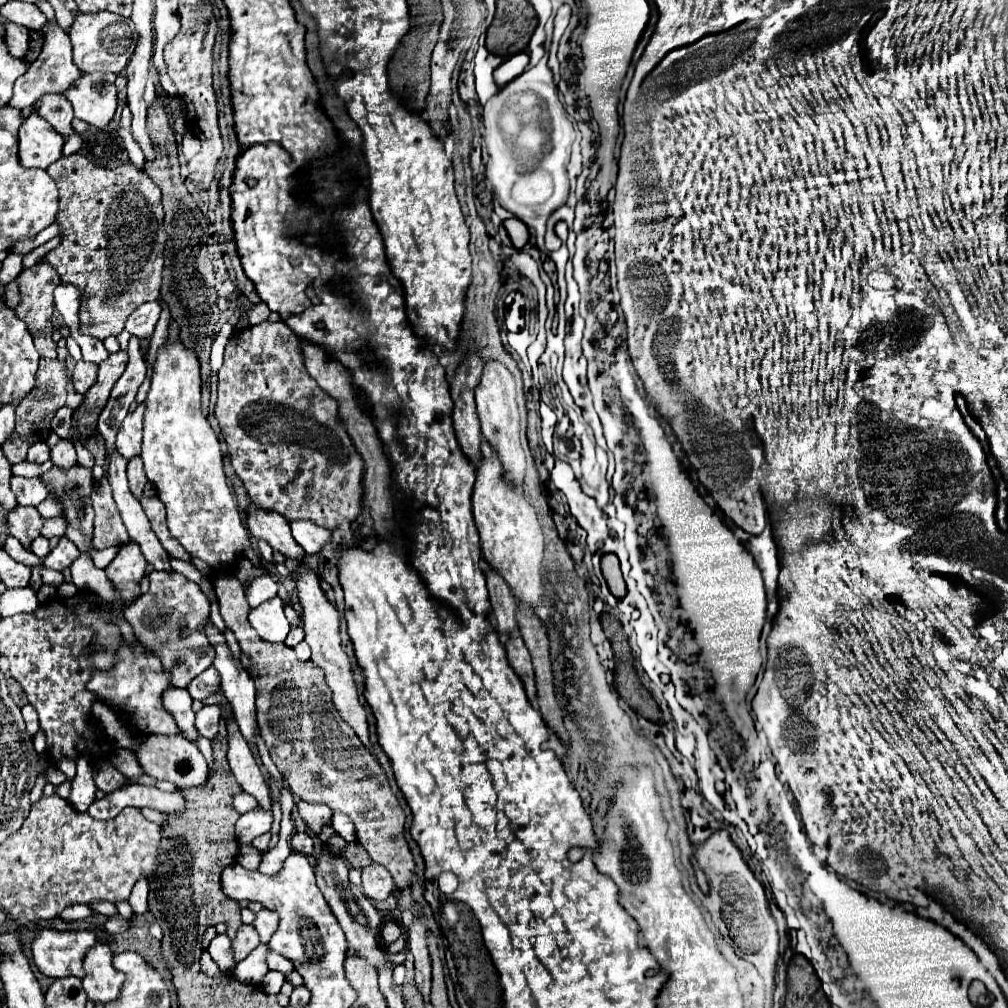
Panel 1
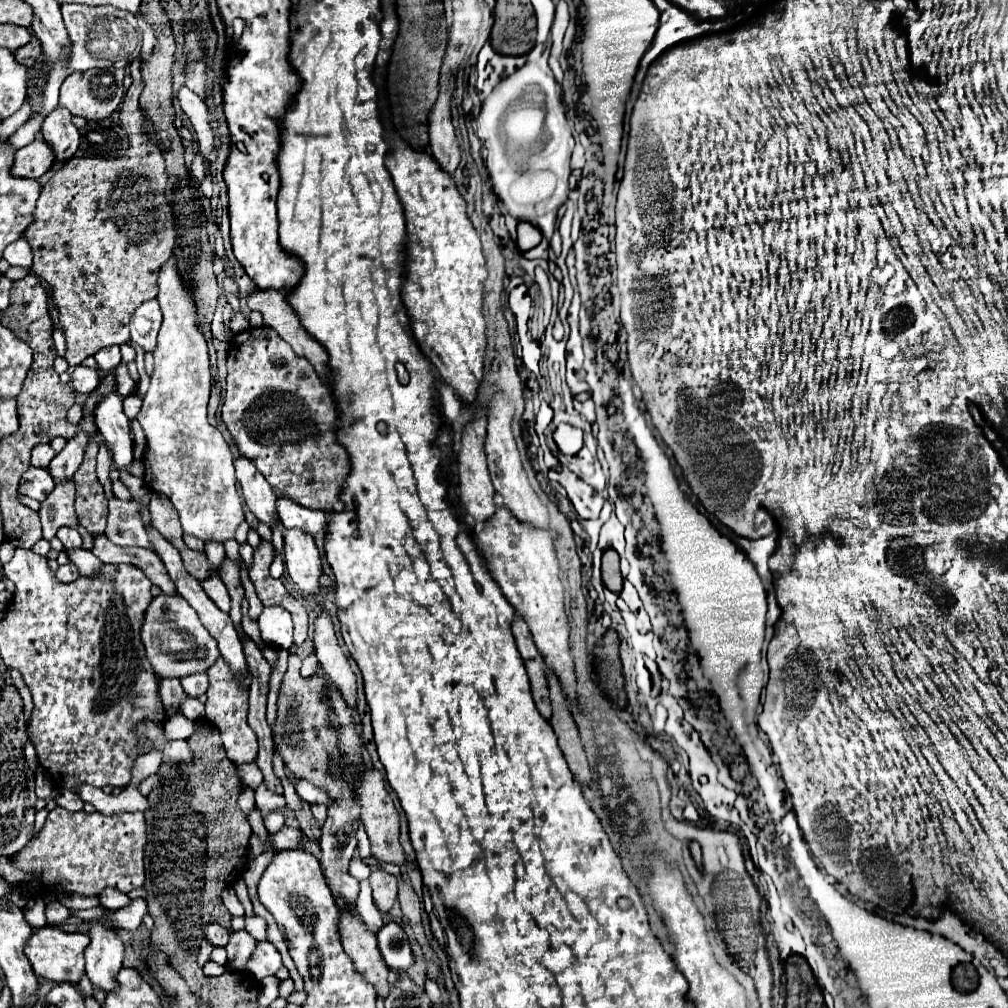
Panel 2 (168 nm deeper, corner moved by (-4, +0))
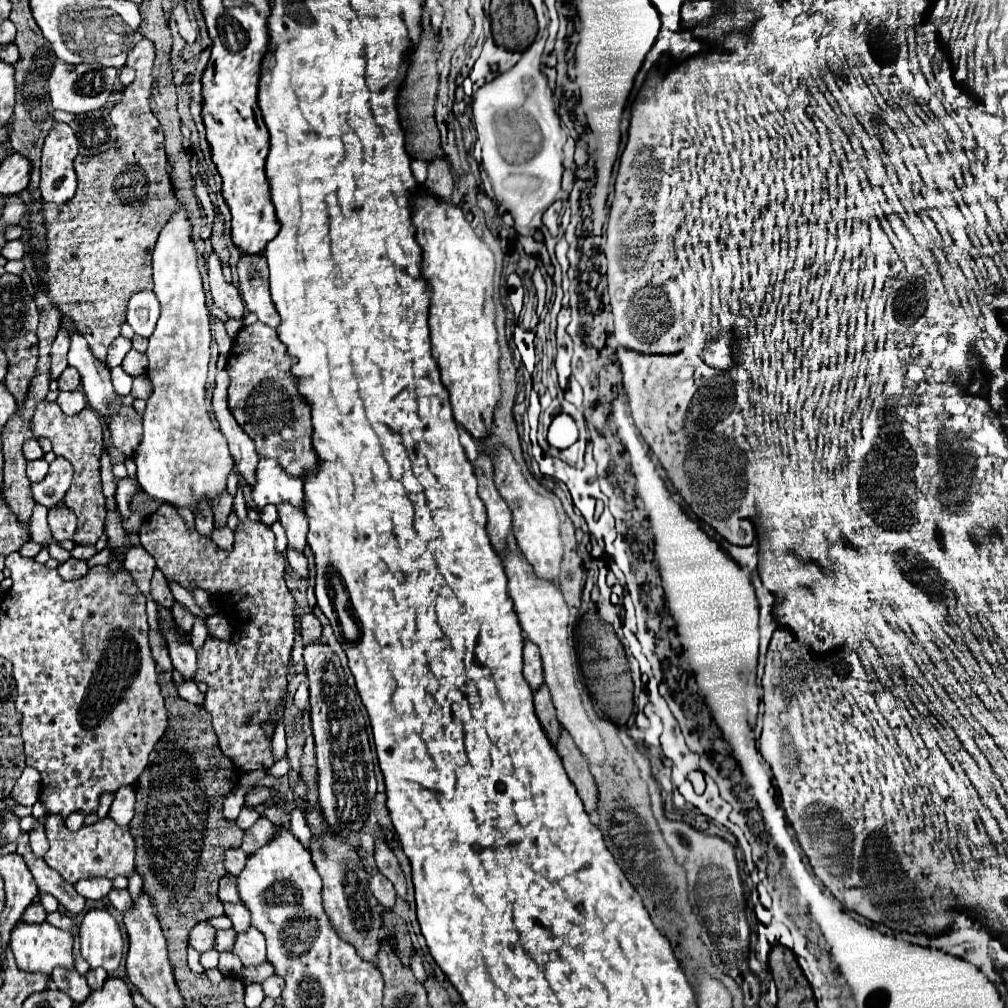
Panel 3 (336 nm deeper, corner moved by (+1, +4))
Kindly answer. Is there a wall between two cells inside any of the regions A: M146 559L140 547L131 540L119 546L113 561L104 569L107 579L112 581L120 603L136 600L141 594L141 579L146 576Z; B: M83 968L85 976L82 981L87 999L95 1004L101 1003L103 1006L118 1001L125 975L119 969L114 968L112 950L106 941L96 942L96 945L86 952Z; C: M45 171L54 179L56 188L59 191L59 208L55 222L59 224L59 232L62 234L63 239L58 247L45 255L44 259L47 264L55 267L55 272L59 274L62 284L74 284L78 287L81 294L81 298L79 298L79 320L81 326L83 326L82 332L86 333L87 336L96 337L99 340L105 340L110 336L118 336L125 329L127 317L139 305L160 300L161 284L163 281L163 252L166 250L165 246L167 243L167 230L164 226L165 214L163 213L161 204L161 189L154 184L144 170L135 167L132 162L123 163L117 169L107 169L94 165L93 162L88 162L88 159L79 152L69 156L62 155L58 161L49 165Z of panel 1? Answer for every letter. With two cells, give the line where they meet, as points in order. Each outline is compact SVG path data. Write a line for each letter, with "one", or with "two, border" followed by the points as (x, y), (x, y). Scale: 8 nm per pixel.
A: one
B: one
C: one

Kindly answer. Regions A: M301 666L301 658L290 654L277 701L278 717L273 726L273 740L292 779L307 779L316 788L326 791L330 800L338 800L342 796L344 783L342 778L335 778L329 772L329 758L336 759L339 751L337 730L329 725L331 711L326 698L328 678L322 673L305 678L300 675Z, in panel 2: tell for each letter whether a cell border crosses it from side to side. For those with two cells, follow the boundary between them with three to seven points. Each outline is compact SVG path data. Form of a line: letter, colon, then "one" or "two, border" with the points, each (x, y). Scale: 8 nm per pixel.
A: one

